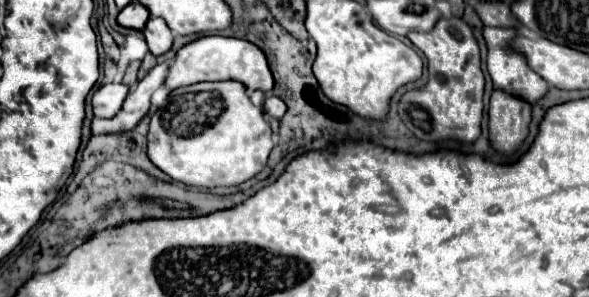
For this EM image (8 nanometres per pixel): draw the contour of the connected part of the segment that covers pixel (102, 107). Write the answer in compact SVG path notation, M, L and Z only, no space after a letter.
M106 84L92 96L92 108L98 118L114 118L128 96L130 88L126 84Z

